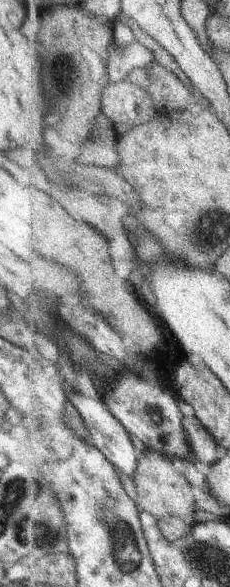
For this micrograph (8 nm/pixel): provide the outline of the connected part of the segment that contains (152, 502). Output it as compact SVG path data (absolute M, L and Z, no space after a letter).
M151 448L148 452L141 454L133 483L137 489L140 509L150 511L157 520L162 520L167 516L176 516L185 523L187 529L200 523L200 520L197 520L196 496L192 484L174 468L174 464L164 454Z

